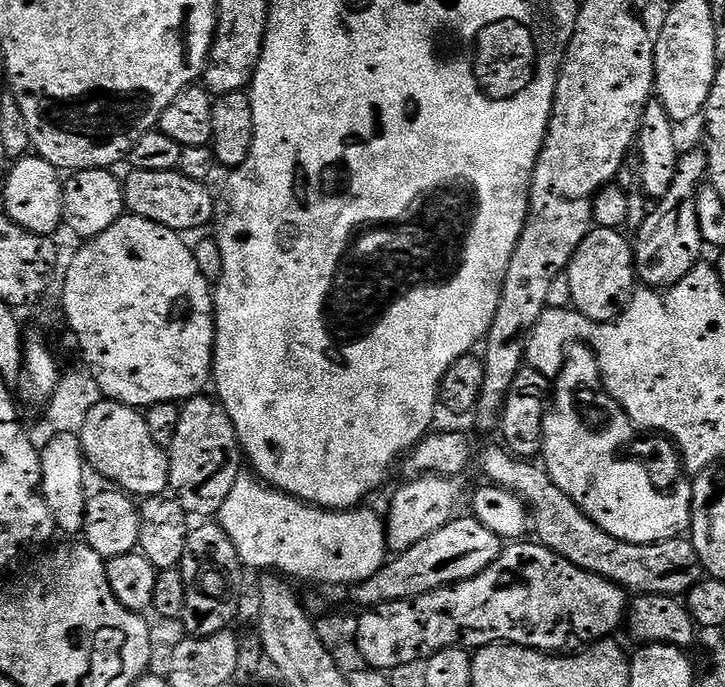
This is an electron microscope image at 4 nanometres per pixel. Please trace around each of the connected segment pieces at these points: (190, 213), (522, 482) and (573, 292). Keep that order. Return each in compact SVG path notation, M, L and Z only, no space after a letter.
M154 170L129 171L124 185L124 203L127 211L134 216L141 216L150 222L158 222L170 230L181 234L196 232L207 224L213 223L218 211L217 201L208 193L209 185L188 178L179 170L155 172Z
M499 447L484 452L484 472L492 479L489 481L524 500L534 525L534 536L536 532L535 539L566 558L566 562L641 596L680 598L705 579L704 563L698 558L698 550L694 550L691 539L659 540L657 544L622 542L598 527L539 463L514 456L507 447Z
M593 227L578 246L566 269L566 283L570 304L577 312L596 324L608 324L617 320L632 301L632 293L638 287L636 258L633 245L615 228Z

